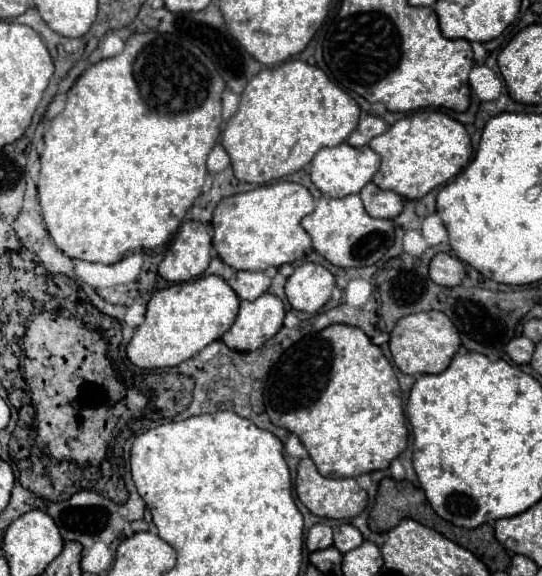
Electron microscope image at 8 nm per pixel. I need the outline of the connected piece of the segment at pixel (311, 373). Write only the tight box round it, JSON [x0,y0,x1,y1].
[264,325,408,477]

